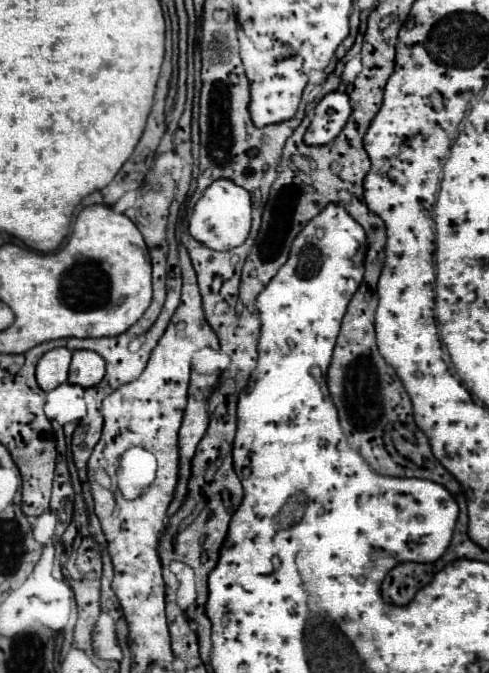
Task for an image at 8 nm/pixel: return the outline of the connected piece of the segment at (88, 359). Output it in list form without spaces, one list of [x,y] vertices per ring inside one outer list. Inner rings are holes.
[[[74,351],[68,383],[82,385],[84,389],[94,387],[102,381],[104,373],[106,373],[106,363],[96,351]]]

